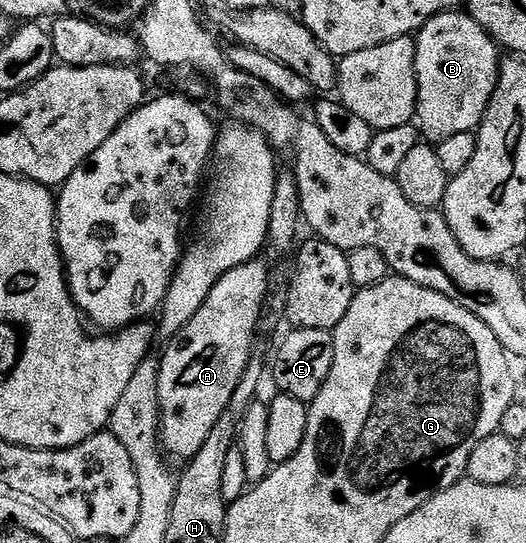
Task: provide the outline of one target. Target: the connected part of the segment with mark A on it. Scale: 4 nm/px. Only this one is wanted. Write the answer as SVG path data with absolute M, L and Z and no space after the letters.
M263 258L251 260L248 264L229 270L209 290L209 298L197 314L179 331L173 339L166 341L163 356L159 360L159 438L161 447L168 457L180 456L187 462L195 456L204 445L209 432L217 425L221 414L229 406L255 347L255 331L260 331L264 305L267 302L271 287L271 272Z

